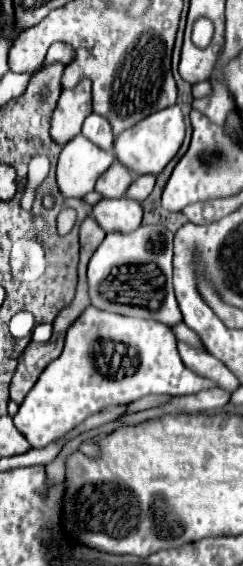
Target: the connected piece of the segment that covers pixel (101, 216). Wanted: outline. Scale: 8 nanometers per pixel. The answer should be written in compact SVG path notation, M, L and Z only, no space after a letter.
M118 197L118 199L102 199L94 205L92 211L98 225L110 233L130 233L138 229L142 221L142 205L138 201L132 201L130 197Z

